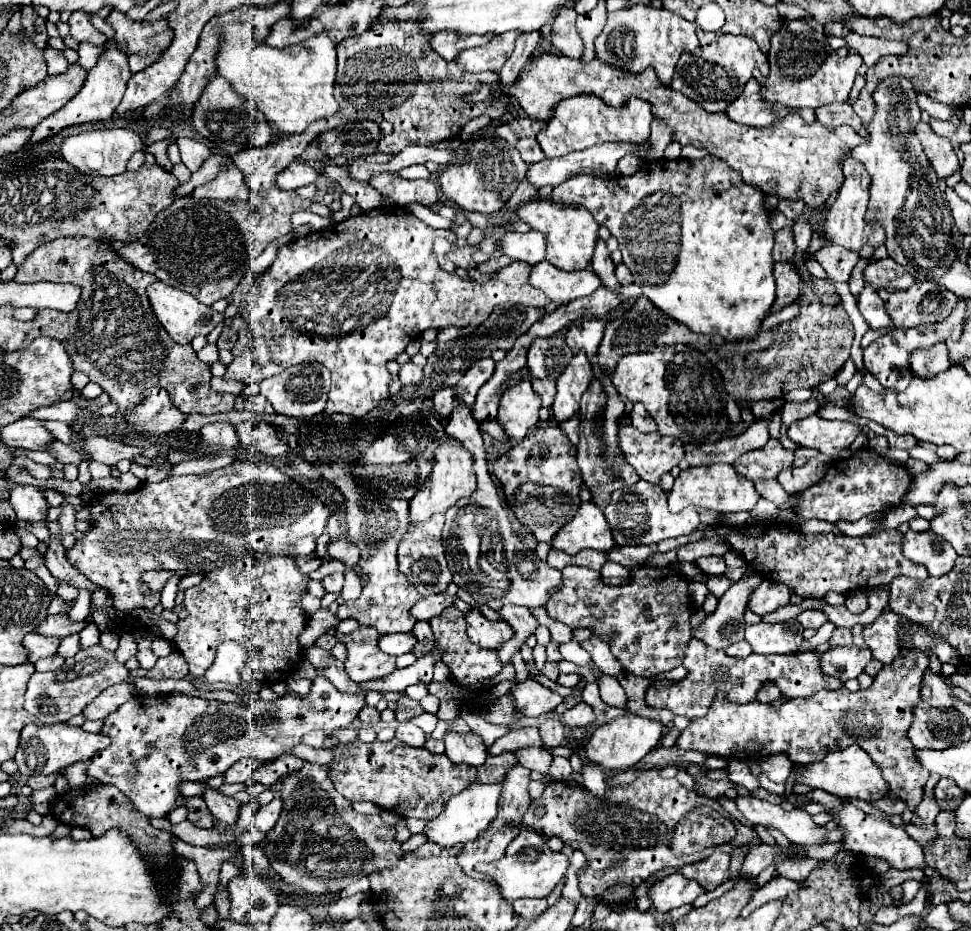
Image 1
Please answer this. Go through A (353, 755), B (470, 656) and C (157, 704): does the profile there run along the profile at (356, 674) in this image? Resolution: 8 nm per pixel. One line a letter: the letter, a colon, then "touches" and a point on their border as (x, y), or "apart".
A: apart
B: apart
C: touches (378, 678)

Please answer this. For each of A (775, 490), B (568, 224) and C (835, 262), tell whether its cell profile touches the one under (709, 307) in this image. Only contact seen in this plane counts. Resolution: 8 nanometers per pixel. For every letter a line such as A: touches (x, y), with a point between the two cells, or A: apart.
A: apart
B: touches (577, 205)
C: apart

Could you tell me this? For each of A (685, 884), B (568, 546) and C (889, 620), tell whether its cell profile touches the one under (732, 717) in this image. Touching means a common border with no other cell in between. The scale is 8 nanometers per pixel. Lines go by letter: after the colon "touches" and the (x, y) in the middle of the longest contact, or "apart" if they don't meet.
A: apart
B: apart
C: touches (898, 652)

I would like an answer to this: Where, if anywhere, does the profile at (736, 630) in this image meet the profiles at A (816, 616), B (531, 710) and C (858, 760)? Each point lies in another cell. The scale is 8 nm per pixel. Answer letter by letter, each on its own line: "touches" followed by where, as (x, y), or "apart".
A: apart
B: apart
C: apart

